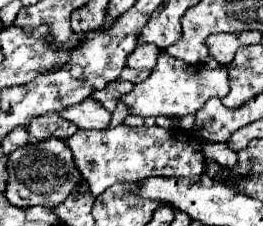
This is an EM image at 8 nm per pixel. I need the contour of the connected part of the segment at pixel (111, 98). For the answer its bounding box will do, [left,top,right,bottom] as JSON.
[90,81,134,111]

